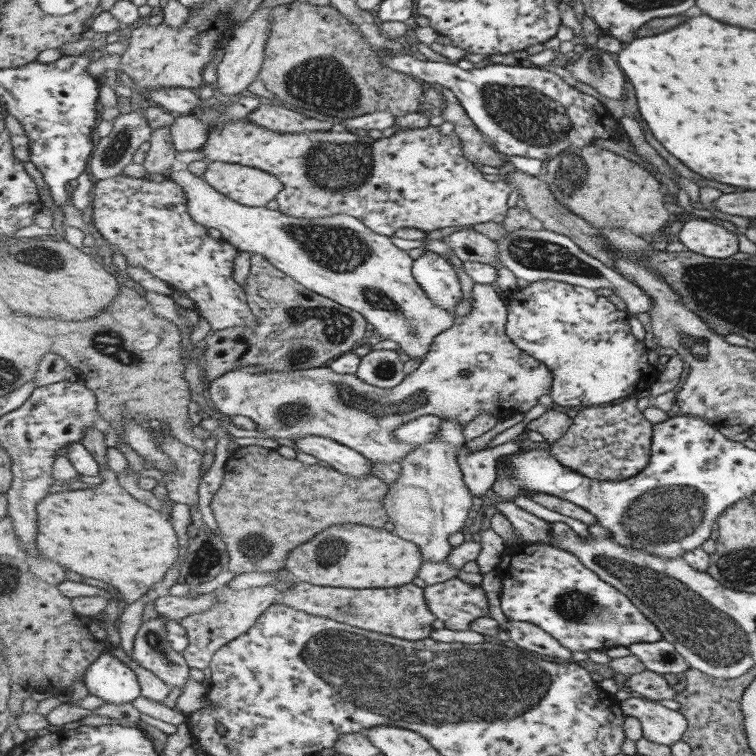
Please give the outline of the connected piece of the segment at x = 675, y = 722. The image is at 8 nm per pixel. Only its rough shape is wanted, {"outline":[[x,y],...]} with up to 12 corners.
{"outline":[[634,695],[622,702],[645,739],[668,747],[684,740],[678,710]]}

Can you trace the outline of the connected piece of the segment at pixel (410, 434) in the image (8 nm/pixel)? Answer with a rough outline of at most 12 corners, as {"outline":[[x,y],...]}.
{"outline":[[423,414],[395,431],[401,442],[421,447],[439,436],[441,417]]}

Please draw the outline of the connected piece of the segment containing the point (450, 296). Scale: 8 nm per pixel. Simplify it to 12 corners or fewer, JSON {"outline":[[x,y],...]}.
{"outline":[[435,252],[413,261],[414,276],[440,308],[461,300],[456,268]]}

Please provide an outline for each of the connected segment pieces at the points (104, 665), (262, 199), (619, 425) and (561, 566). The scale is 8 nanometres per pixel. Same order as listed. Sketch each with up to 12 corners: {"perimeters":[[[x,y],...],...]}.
{"perimeters":[[[109,652],[89,668],[89,694],[107,703],[142,695],[135,669]],[[211,161],[204,179],[231,199],[267,206],[283,190],[277,176]],[[639,398],[581,409],[551,454],[597,480],[639,474],[654,424]],[[550,544],[504,554],[502,609],[589,653],[664,634]]]}

